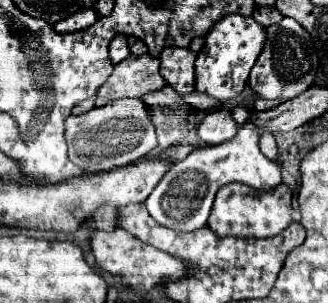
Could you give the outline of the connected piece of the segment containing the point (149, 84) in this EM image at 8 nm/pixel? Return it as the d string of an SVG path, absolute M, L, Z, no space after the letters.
M130 55L124 61L120 61L118 65L114 65L112 77L100 87L98 97L106 99L106 101L112 101L112 99L120 99L120 97L142 97L142 95L146 95L150 91L162 89L166 85L166 81L162 79L158 67L160 67L160 61L156 57L150 57L150 55L134 57L134 55Z

